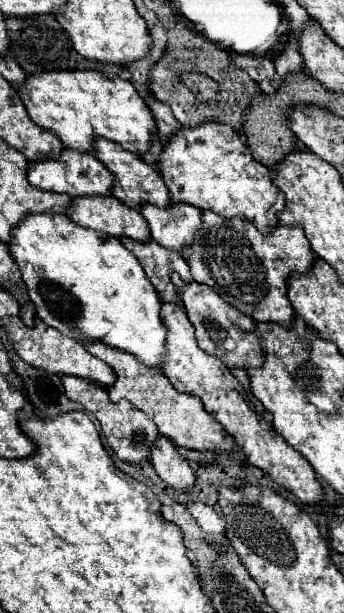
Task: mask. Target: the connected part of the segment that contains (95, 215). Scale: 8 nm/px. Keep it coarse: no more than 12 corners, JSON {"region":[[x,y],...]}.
{"region":[[113,196],[75,198],[69,218],[83,228],[137,242],[151,238],[139,210]]}

